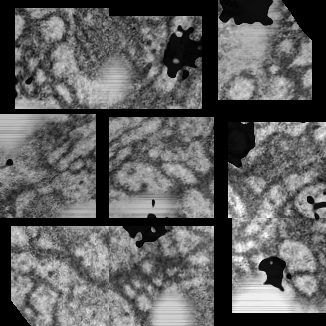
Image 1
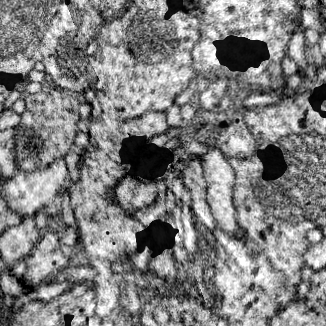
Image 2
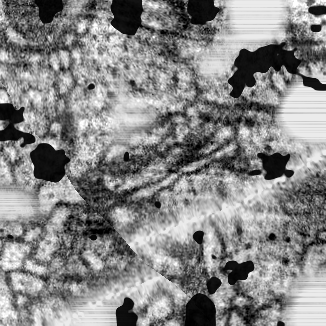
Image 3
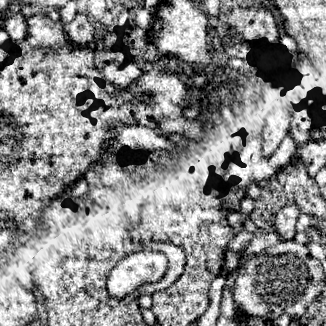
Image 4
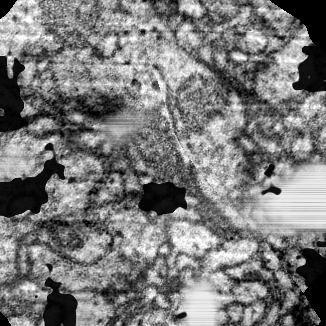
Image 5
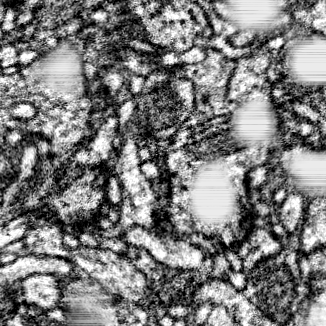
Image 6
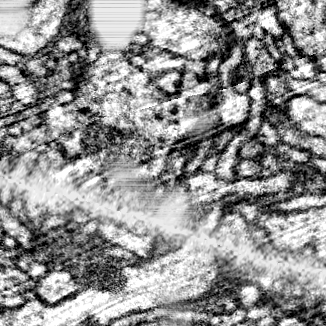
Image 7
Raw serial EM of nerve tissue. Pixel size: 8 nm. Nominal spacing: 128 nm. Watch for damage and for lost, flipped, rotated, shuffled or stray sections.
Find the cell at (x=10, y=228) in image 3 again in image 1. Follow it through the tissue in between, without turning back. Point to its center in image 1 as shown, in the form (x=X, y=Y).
(x=308, y=285)

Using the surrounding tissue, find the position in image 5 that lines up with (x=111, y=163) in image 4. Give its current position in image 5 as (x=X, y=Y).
(x=153, y=145)

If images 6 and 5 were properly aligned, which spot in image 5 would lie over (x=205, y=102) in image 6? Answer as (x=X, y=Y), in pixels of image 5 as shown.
(x=167, y=71)

